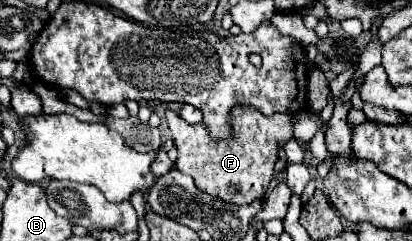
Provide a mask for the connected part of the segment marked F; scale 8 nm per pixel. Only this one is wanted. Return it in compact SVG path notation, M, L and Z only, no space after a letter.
M235 106L229 112L231 134L227 138L213 138L207 126L187 124L175 112L167 114L167 124L173 134L179 158L175 166L189 174L195 184L211 196L219 196L231 204L249 204L249 196L259 194L259 188L271 184L277 162L277 148L293 136L293 118L287 114L263 116L253 106Z

